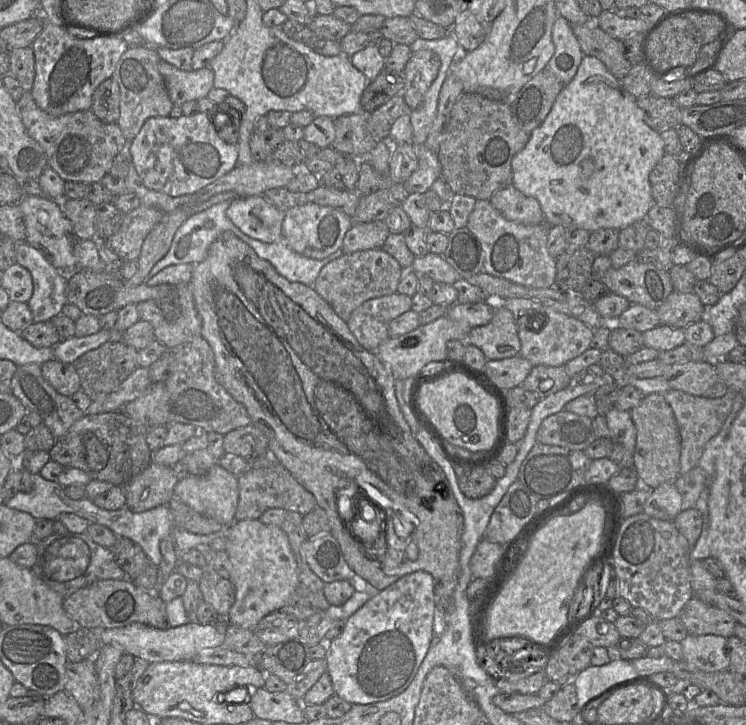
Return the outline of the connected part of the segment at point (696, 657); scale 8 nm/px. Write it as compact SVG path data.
M690 635L681 642L683 660L704 672L729 669L729 658L725 655L727 638L718 635Z

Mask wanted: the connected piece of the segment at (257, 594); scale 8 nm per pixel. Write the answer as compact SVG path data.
M256 520L235 521L227 526L228 579L235 588L230 625L252 630L265 616L287 604L298 584L298 566L286 533Z

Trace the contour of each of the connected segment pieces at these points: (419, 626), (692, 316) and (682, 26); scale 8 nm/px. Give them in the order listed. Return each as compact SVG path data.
M417 571L378 592L348 617L343 632L326 644L326 672L330 675L335 695L353 705L385 701L402 693L415 678L432 645L435 609L433 577Z
M673 291L655 311L660 323L676 328L685 328L703 317L705 307L694 293Z
M687 14L674 17L664 22L649 37L644 54L649 62L658 70L672 67L681 67L690 71L691 66L698 59L703 45L711 41L726 41L725 20L720 14Z

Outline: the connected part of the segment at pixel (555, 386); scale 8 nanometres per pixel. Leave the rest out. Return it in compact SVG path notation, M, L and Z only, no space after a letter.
M537 365L533 366L521 386L543 399L571 384L572 378L566 373L565 366Z

